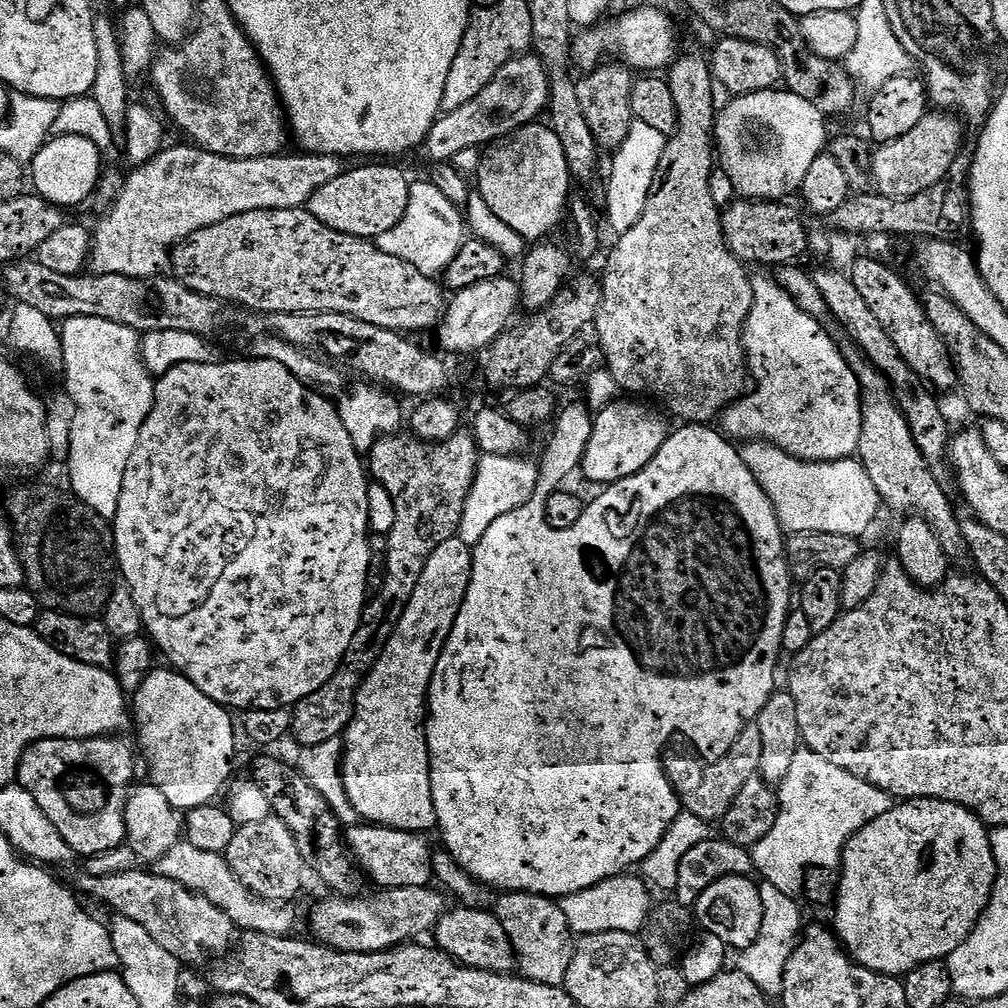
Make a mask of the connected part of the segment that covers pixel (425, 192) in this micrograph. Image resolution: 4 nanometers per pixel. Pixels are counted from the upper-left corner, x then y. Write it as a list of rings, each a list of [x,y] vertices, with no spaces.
[[[416,180],[410,185],[409,206],[402,220],[374,242],[383,253],[401,258],[427,276],[435,277],[441,275],[446,266],[454,260],[465,239],[466,222],[461,209],[456,208],[432,181]]]

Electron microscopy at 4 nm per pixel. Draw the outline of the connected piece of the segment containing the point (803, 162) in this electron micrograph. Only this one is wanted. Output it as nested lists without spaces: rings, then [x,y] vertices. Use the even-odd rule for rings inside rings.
[[[786,88],[752,91],[729,101],[728,109],[717,115],[714,125],[714,152],[718,157],[718,168],[730,178],[737,193],[749,200],[776,202],[787,199],[786,196],[792,192],[797,193],[806,180],[811,163],[822,155],[830,140],[829,121],[824,112]],[[756,127],[768,128],[772,150],[763,152],[748,137]]]

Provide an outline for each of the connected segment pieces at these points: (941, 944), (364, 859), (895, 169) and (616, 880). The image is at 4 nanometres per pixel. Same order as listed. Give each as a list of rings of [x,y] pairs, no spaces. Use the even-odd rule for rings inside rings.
[[[906,800],[897,803],[886,814],[874,818],[863,830],[844,847],[842,871],[840,872],[840,895],[836,897],[834,930],[840,937],[843,947],[857,964],[883,976],[903,978],[918,966],[935,960],[947,961],[950,953],[958,950],[970,938],[996,889],[996,858],[992,849],[992,832],[989,825],[983,824],[969,808],[958,806],[945,800]]]
[[[361,822],[349,827],[346,843],[355,863],[362,869],[365,877],[377,884],[380,890],[401,888],[402,886],[429,887],[433,883],[432,854],[433,845],[428,845],[429,837],[418,832],[383,828],[380,824]]]
[[[932,110],[918,122],[918,126],[914,126],[914,130],[910,130],[910,134],[902,134],[902,138],[894,138],[894,142],[879,145],[872,154],[875,191],[886,198],[914,198],[914,194],[922,194],[922,190],[930,190],[930,186],[945,183],[964,144],[963,127],[961,117]]]
[[[621,874],[602,881],[590,890],[570,894],[559,901],[573,933],[592,936],[596,932],[639,933],[649,923],[654,911],[654,901],[649,885],[639,875]],[[635,875],[635,876],[632,876]]]

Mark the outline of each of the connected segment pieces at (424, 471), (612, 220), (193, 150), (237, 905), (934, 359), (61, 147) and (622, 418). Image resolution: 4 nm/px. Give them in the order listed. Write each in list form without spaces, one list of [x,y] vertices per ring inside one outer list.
[[[461,430],[455,432],[446,442],[441,444],[427,444],[425,440],[405,434],[389,434],[381,436],[372,447],[370,453],[370,476],[375,483],[381,484],[390,492],[393,498],[397,521],[394,528],[386,536],[388,552],[384,561],[386,578],[384,587],[379,593],[371,597],[370,603],[364,609],[364,618],[358,626],[358,634],[354,634],[354,642],[350,642],[350,650],[340,659],[338,670],[322,690],[314,690],[310,698],[298,702],[291,709],[292,731],[291,739],[297,740],[300,748],[310,746],[322,746],[322,742],[330,742],[343,737],[348,730],[348,724],[352,721],[354,706],[358,698],[358,690],[362,682],[370,674],[370,670],[378,662],[382,650],[390,642],[390,638],[396,633],[396,624],[402,618],[406,606],[410,602],[410,594],[414,594],[414,586],[418,586],[418,578],[422,578],[422,570],[426,570],[426,562],[442,542],[453,539],[460,531],[462,514],[466,510],[466,498],[472,489],[472,479],[476,476],[476,465],[481,458],[480,447],[476,444],[476,437],[471,431]]]
[[[636,122],[633,123],[630,134],[626,134],[626,142],[622,142],[622,146],[615,149],[612,173],[608,176],[608,224],[613,228],[613,233],[630,230],[630,226],[634,226],[638,218],[642,218],[642,210],[646,210],[646,202],[665,143],[666,138],[658,134],[658,130]]]
[[[199,146],[188,148],[165,147],[152,160],[135,169],[136,173],[127,177],[119,191],[116,205],[108,212],[108,217],[97,226],[92,236],[90,268],[93,273],[122,274],[134,278],[159,276],[170,268],[172,250],[190,234],[203,228],[226,222],[234,214],[246,214],[250,210],[290,210],[302,208],[316,190],[338,178],[346,171],[346,164],[339,156],[263,156],[249,160],[231,160],[213,152],[206,152]]]
[[[182,842],[174,846],[170,854],[155,861],[154,871],[156,875],[170,878],[186,886],[191,892],[196,892],[200,896],[205,896],[210,902],[214,902],[214,906],[221,908],[236,923],[237,929],[245,933],[261,932],[271,936],[292,936],[295,933],[295,907],[287,903],[272,903],[270,900],[256,896],[235,876],[234,870],[223,855],[198,850],[197,846]]]
[[[864,254],[850,268],[854,287],[858,289],[858,294],[862,294],[870,311],[878,317],[878,322],[882,322],[882,330],[886,330],[890,342],[894,342],[898,354],[907,362],[908,369],[937,393],[948,392],[952,387],[955,389],[958,384],[956,369],[948,355],[944,339],[938,334],[938,330],[934,330],[926,314],[921,297],[916,297],[915,290],[890,265],[884,263],[888,262],[871,254]]]
[[[52,136],[48,143],[42,146],[39,154],[33,158],[30,165],[30,184],[34,187],[35,195],[52,204],[58,204],[65,210],[71,210],[75,204],[88,200],[92,191],[102,184],[102,171],[100,172],[100,156],[102,149],[90,138],[77,136]]]
[[[612,401],[607,407],[599,409],[592,424],[591,438],[585,449],[581,473],[592,482],[607,486],[622,478],[632,477],[638,470],[644,469],[661,449],[662,442],[668,436],[669,425],[653,412],[640,405],[643,403]]]

